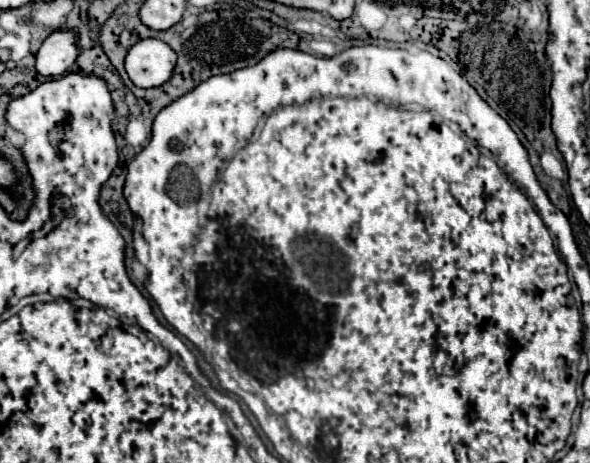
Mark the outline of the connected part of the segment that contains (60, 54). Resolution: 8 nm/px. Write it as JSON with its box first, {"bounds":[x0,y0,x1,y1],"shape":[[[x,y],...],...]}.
{"bounds":[36,31,78,77],"shape":[[[54,31],[40,47],[36,55],[36,69],[40,75],[56,77],[74,65],[78,59],[78,41],[76,31]]]}

